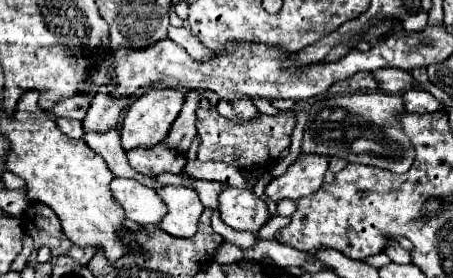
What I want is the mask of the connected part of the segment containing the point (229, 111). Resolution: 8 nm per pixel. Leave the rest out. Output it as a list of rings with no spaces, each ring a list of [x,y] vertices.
[[[221,99],[217,103],[217,111],[223,117],[231,119],[233,123],[243,123],[243,121],[249,121],[249,119],[253,119],[253,117],[259,115],[257,107],[249,99],[239,99],[239,103],[227,103],[225,99]]]

